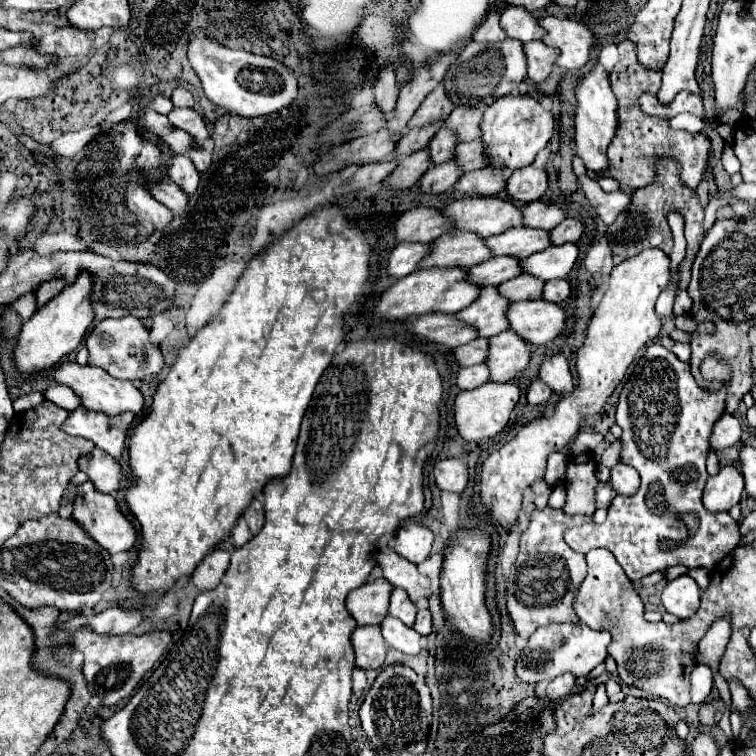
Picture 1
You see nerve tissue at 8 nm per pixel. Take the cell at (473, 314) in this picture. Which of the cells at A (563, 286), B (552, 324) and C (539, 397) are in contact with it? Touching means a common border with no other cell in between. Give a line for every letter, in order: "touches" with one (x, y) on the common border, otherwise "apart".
A: apart
B: touches (507, 316)
C: apart

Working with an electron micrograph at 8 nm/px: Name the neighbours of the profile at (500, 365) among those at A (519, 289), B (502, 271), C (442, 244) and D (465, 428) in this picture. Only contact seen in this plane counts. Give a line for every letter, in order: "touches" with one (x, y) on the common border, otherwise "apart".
A: apart
B: apart
C: apart
D: touches (502, 382)

